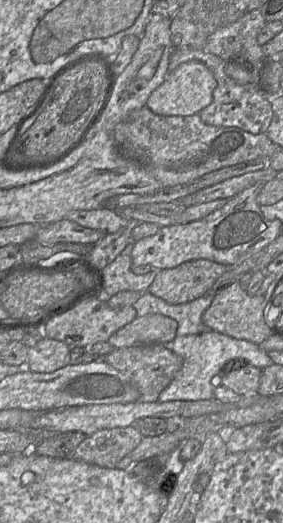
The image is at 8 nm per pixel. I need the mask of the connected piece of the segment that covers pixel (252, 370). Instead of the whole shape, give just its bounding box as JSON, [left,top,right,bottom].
[221,359,261,396]

